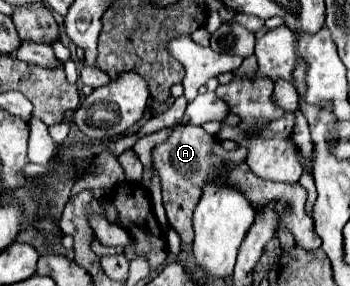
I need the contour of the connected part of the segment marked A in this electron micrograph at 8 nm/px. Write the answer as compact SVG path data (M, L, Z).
M177 126L173 128L173 134L163 142L157 144L153 148L153 162L155 162L155 170L161 178L161 190L163 190L163 206L167 210L167 218L169 224L179 232L181 240L185 244L193 242L193 224L191 224L191 216L193 210L199 202L199 196L203 192L203 182L215 172L217 168L217 176L221 182L227 182L231 186L237 186L255 206L255 210L263 210L263 208L273 208L281 214L281 226L289 228L295 236L295 242L299 246L303 246L305 250L315 250L319 248L319 236L315 236L312 218L307 216L305 212L305 203L307 200L307 192L301 184L283 184L283 182L271 182L271 180L263 180L259 176L255 176L251 172L251 168L247 166L247 148L237 148L227 152L221 144L217 144L213 140L211 134L207 134L201 126Z

